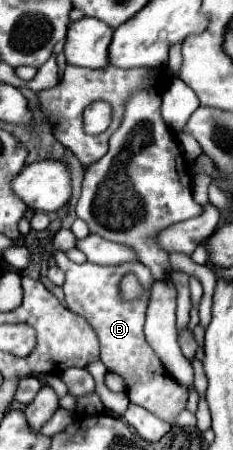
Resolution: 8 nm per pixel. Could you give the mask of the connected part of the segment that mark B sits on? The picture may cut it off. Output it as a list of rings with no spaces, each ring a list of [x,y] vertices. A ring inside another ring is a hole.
[[[53,250],[55,264],[65,272],[67,280],[63,284],[67,308],[71,308],[75,314],[83,316],[93,330],[99,336],[101,342],[101,362],[107,366],[109,372],[123,378],[127,386],[127,396],[133,404],[139,404],[159,418],[173,424],[175,416],[185,408],[187,404],[187,386],[177,382],[163,366],[159,356],[151,350],[143,336],[143,316],[147,312],[149,300],[151,300],[151,288],[155,284],[151,270],[143,266],[141,262],[129,262],[121,266],[102,266],[91,262],[75,264],[69,260],[63,252]],[[123,274],[135,274],[143,286],[143,294],[135,298],[133,302],[123,300],[123,294],[119,294],[119,282],[123,280]]]

